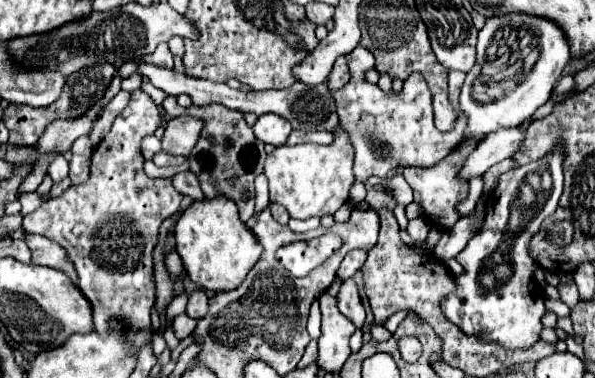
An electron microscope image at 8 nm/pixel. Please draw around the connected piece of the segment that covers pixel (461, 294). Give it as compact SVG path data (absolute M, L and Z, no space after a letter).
M555 151L537 163L507 171L489 193L489 199L485 199L483 229L455 257L463 273L455 277L455 291L441 301L443 315L465 335L481 335L481 339L501 343L501 347L509 349L525 349L539 341L545 307L533 281L533 269L537 269L537 265L527 251L541 223L557 209L563 191L561 163L563 157Z

